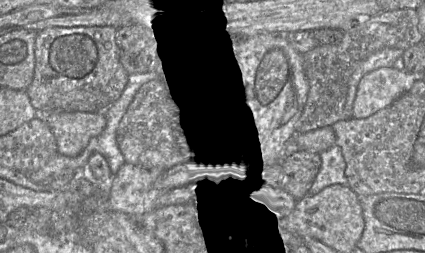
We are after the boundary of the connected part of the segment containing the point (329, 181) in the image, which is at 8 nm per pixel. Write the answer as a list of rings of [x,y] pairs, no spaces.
[[[334,144],[320,153],[319,171],[308,189],[308,194],[315,195],[325,187],[333,184],[347,184],[345,175],[346,163],[342,149]]]

